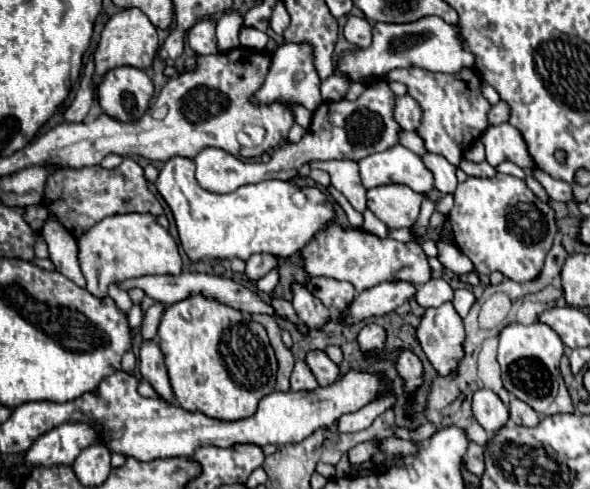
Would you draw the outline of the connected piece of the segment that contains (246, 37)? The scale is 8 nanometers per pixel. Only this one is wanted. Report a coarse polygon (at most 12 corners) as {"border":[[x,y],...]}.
{"border":[[251,27],[239,33],[241,47],[265,53],[267,33]]}

